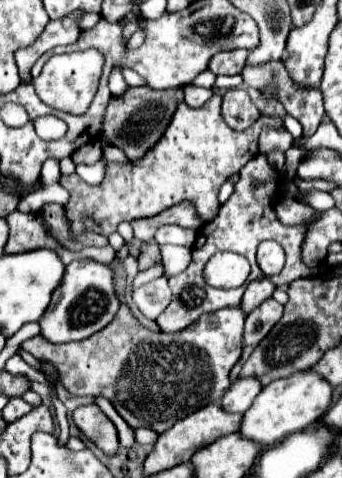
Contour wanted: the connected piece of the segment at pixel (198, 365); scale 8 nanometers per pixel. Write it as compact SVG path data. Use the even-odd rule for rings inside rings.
M122 305L120 311L116 313L114 321L88 339L52 345L48 341L44 341L41 335L37 335L20 343L20 349L56 365L64 387L72 395L106 397L130 427L134 427L134 429L150 427L152 431L162 433L162 431L170 429L176 421L192 415L194 411L198 411L214 401L220 403L220 397L232 385L228 381L228 373L242 355L244 319L246 319L246 315L236 305L236 307L218 309L216 313L204 315L204 317L200 317L200 321L194 321L188 329L184 329L180 333L152 333L152 331L144 329L142 325L138 325L138 321L132 317L130 309L126 305Z

